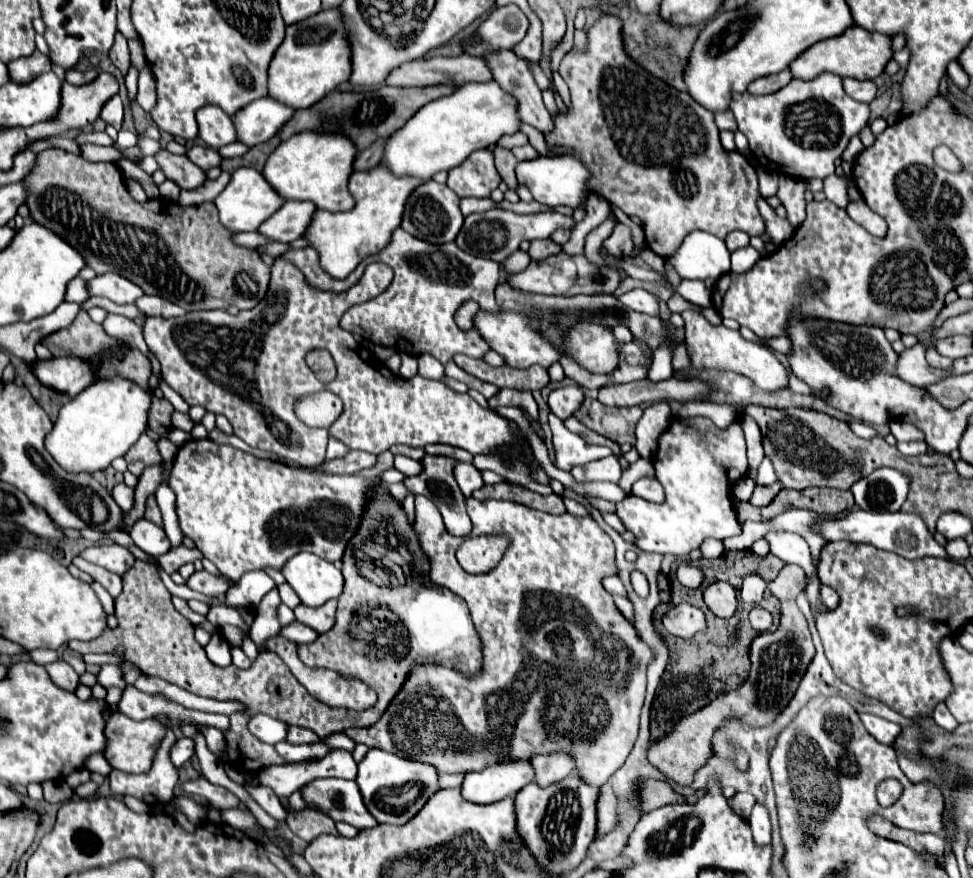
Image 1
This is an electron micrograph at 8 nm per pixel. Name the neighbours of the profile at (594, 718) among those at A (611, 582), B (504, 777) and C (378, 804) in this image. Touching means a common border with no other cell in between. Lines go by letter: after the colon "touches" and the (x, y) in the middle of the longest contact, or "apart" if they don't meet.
A: touches (603, 585)
B: touches (498, 762)
C: touches (406, 757)

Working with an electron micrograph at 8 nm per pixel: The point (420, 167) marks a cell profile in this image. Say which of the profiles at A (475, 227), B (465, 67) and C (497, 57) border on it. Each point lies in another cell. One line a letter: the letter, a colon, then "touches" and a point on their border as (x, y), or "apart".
A: apart
B: touches (474, 81)
C: touches (511, 95)

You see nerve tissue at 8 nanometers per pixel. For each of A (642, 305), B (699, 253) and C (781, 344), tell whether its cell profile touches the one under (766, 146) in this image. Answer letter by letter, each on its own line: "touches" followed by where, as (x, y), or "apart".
A: apart
B: apart
C: apart

